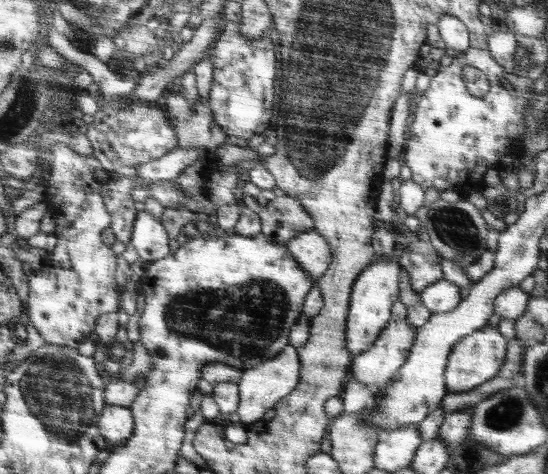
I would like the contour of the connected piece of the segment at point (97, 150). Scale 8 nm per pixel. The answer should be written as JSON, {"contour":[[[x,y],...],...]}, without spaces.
{"contour":[[[127,93],[100,107],[86,130],[93,156],[100,162],[100,167],[111,174],[121,172],[125,166],[137,168],[140,164],[147,164],[168,154],[177,146],[176,135],[167,119],[162,100],[144,104],[134,99],[134,105],[130,105],[130,109],[120,111],[120,106],[128,100],[132,98]]]}

